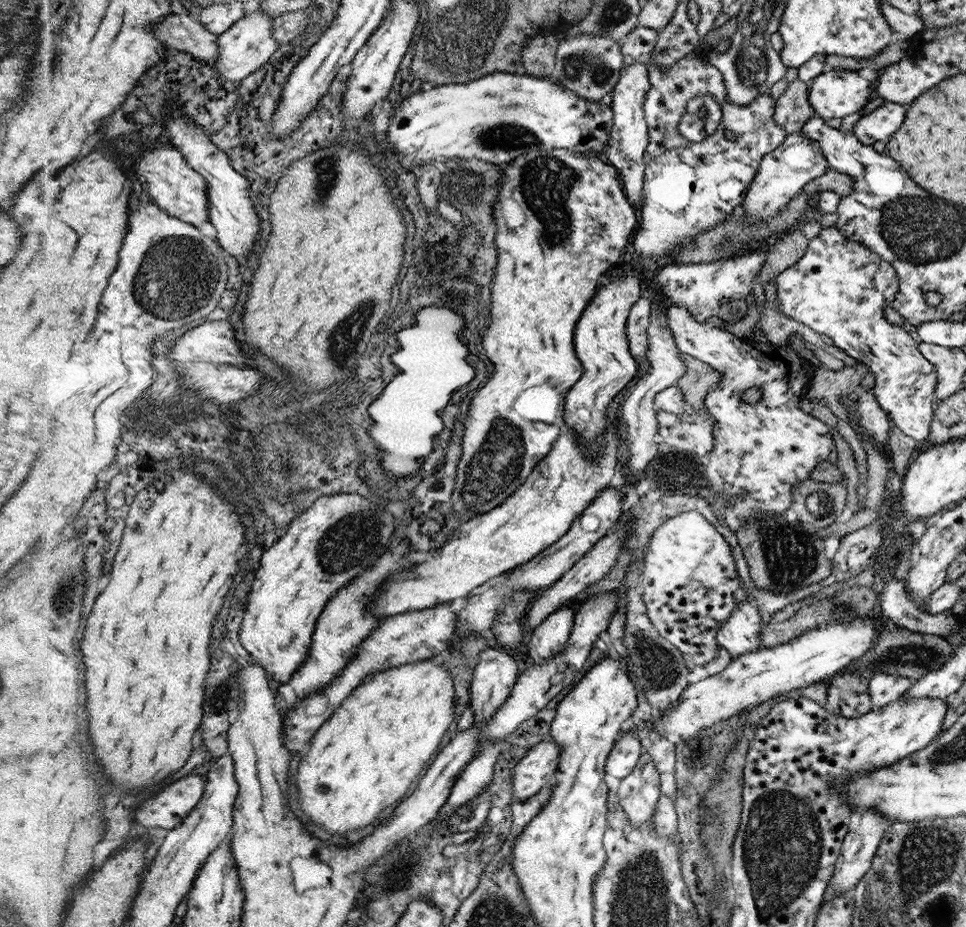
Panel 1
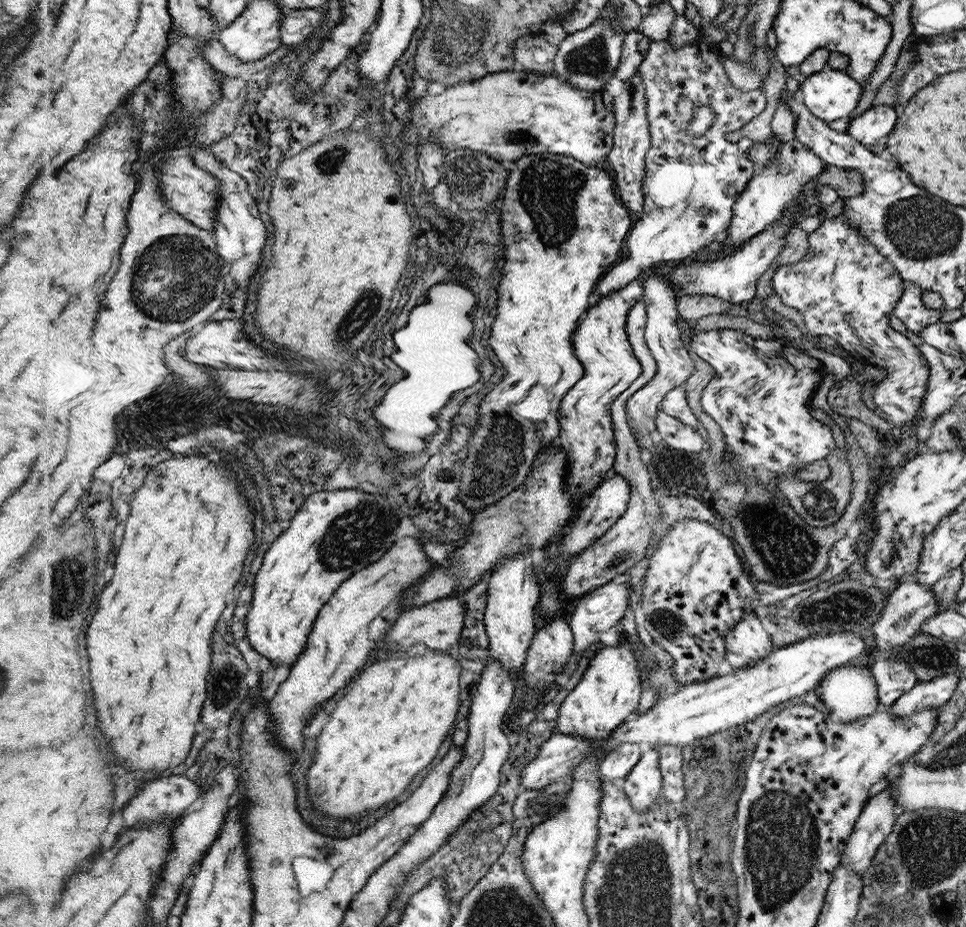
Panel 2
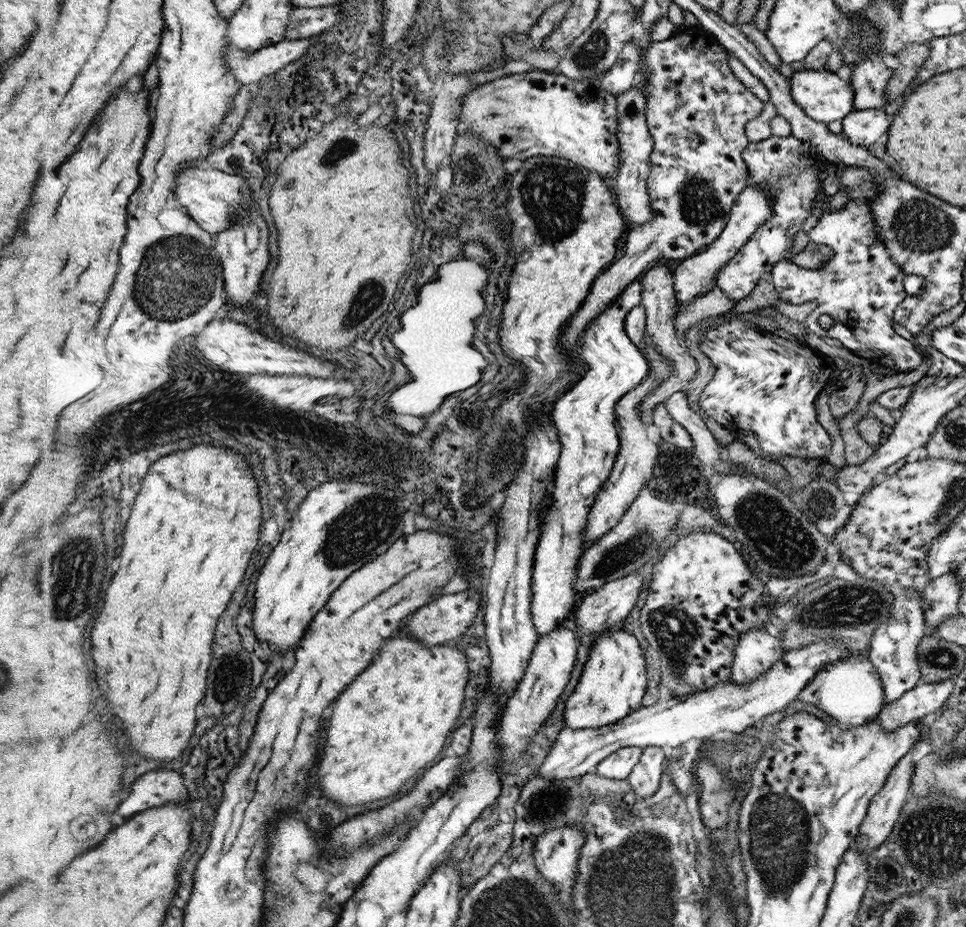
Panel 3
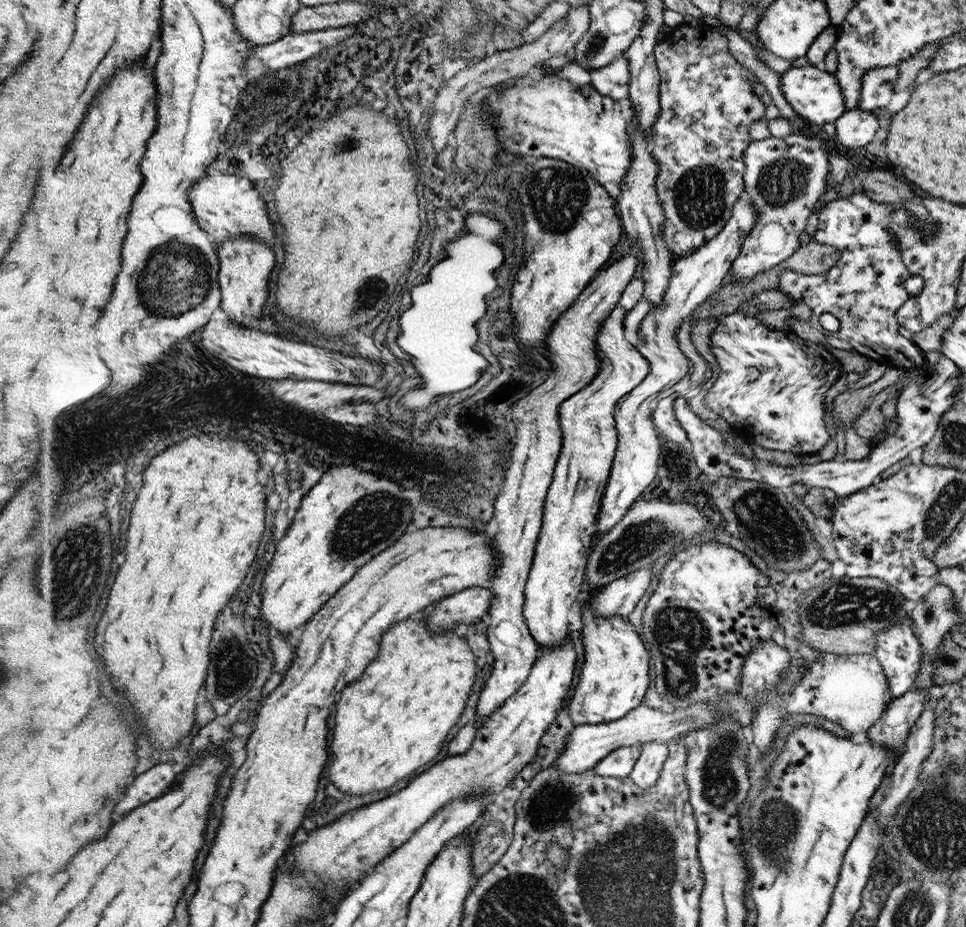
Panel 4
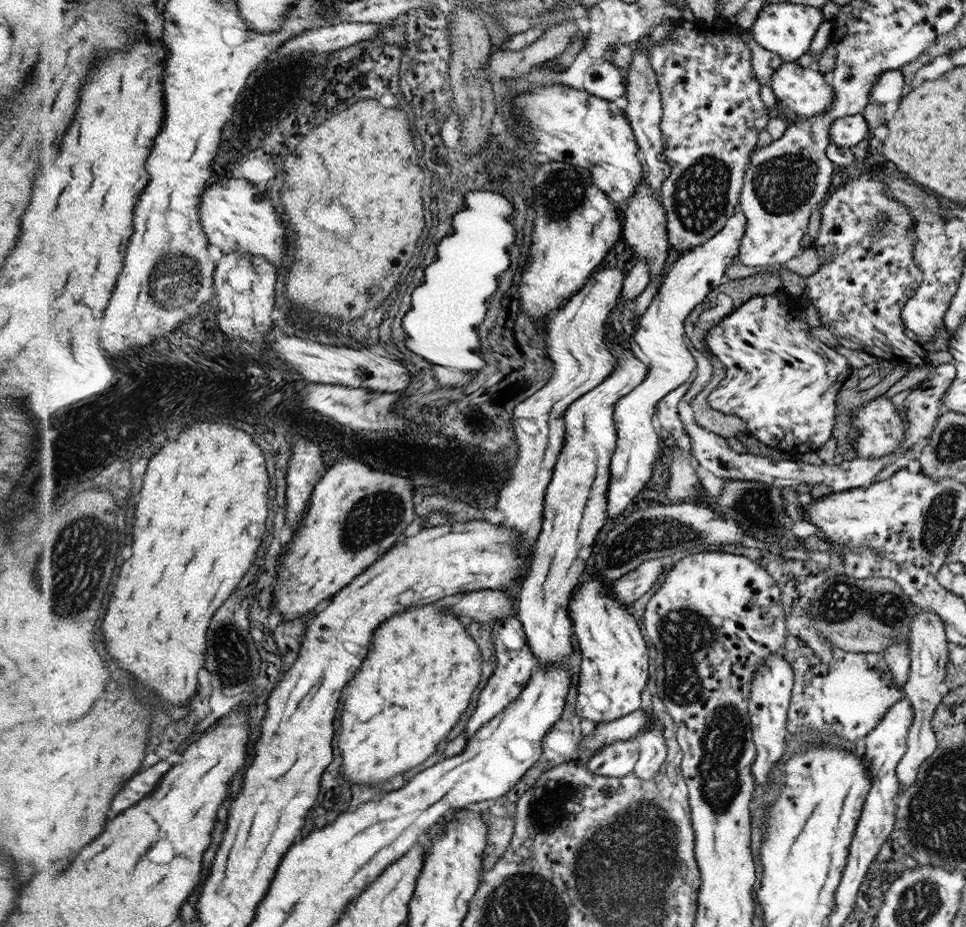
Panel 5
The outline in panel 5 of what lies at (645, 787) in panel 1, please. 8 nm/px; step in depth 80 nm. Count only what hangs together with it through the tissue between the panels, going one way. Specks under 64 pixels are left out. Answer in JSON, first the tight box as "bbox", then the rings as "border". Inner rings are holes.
{"bbox":[632,723,667,782],"border":[[[660,723],[648,727],[635,741],[639,744],[639,758],[632,773],[644,782],[650,782],[667,758],[667,744]]]}

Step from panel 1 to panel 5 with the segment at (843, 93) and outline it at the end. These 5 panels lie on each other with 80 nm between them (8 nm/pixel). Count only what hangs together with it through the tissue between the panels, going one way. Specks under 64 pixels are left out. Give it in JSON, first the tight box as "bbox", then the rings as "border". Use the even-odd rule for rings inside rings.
{"bbox":[768,62,836,117],"border":[[[783,62],[772,74],[768,85],[778,102],[794,110],[800,117],[813,117],[830,109],[836,102],[833,84],[821,70]]]}

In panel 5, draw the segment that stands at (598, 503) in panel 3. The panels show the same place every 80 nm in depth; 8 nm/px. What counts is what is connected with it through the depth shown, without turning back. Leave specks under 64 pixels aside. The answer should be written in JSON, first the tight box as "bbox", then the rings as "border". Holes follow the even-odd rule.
{"bbox":[609,208,748,524],"border":[[[737,208],[720,233],[709,238],[704,245],[692,248],[676,259],[669,267],[667,278],[650,302],[648,310],[636,324],[634,340],[650,359],[650,372],[636,389],[616,404],[614,416],[617,424],[617,448],[613,454],[612,480],[609,482],[611,524],[620,512],[633,504],[632,499],[645,488],[653,476],[654,462],[660,450],[660,436],[654,432],[652,426],[656,404],[684,384],[697,368],[697,362],[684,342],[686,318],[714,288],[728,281],[728,265],[734,262],[740,252],[746,226],[748,217]]]}

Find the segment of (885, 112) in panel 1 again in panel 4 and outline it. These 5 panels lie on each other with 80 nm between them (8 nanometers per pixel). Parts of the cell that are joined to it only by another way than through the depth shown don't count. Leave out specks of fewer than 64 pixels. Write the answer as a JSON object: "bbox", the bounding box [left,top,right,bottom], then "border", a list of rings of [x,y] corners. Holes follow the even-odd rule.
{"bbox":[834,108,881,150],"border":[[[854,108],[834,122],[836,141],[848,150],[861,150],[874,138],[881,125],[872,111]]]}

